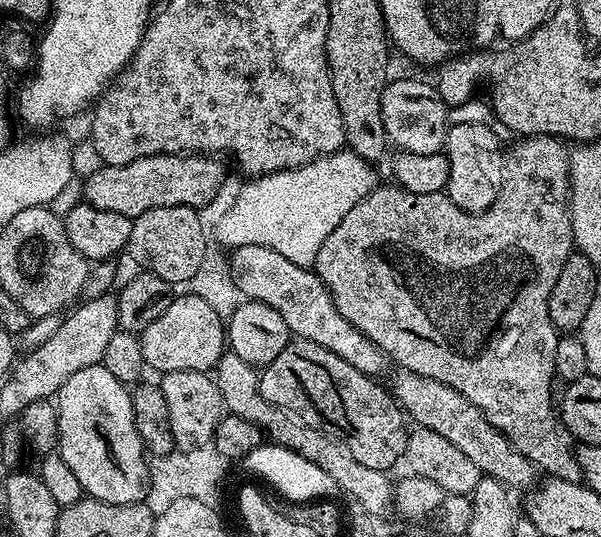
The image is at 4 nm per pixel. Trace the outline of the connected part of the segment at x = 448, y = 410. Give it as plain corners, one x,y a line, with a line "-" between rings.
400,369
392,377
390,392
396,399
396,404
404,410
405,414
421,429
429,429
437,435
443,435
458,447
468,458
474,462
481,474
486,477
498,479
503,485
513,490
520,489
523,485
532,487
537,484
538,470
530,463
530,459
523,457
519,451
466,399
466,395
458,395
454,387
446,387
446,383
438,383
438,379
426,379
426,375
414,375
410,371

